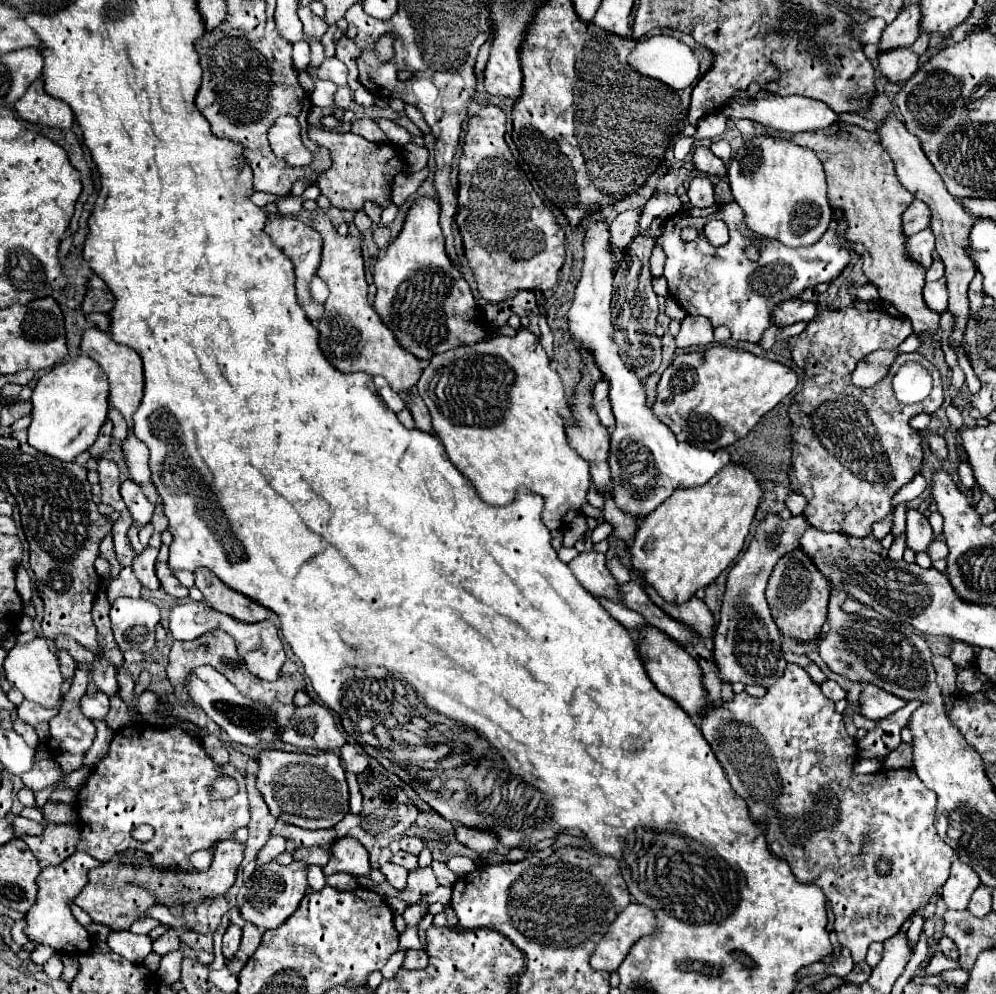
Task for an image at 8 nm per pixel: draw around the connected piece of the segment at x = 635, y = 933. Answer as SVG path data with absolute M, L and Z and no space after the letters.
M631 903L623 913L609 925L605 937L597 943L591 955L591 967L603 971L615 971L631 951L631 947L645 935L651 935L657 927L657 917L653 909Z

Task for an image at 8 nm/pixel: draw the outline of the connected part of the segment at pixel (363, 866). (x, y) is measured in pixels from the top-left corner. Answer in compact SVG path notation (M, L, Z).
M339 837L335 841L335 845L331 847L331 851L333 851L333 857L323 867L323 871L327 875L343 871L343 873L361 875L361 877L369 879L369 873L371 873L369 853L365 851L365 847L357 839L353 839L353 837Z

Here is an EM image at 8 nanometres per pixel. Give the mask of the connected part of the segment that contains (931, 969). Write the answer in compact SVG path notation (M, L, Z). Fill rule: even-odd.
M939 950L934 954L927 967L924 969L926 976L935 975L948 969L959 968L958 960L947 958Z

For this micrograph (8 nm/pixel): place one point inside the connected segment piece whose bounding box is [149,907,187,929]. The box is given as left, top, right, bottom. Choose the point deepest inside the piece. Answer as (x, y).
(163, 914)

